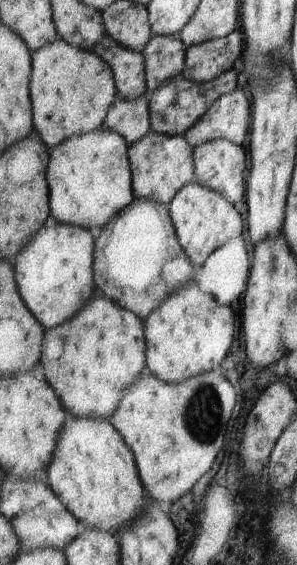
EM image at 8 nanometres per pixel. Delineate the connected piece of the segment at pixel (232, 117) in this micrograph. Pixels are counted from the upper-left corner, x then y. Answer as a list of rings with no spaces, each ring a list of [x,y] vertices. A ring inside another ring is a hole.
[[[237,88],[231,94],[221,96],[208,114],[205,114],[205,117],[184,136],[193,149],[217,138],[245,144],[249,134],[249,122],[251,122],[251,102],[247,94]]]

